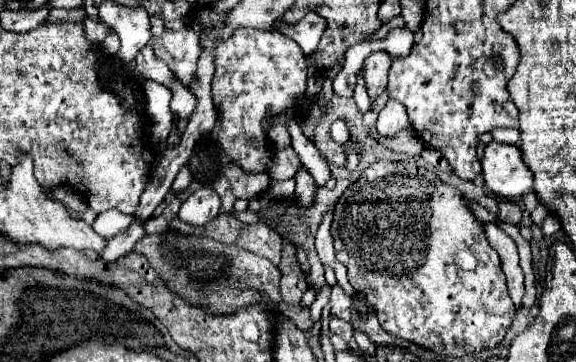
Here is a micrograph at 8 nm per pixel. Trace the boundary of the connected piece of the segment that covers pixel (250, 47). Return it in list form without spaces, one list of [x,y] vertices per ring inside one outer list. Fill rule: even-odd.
[[[274,27],[268,31],[262,29],[236,29],[228,41],[220,41],[216,47],[216,73],[212,79],[212,99],[220,113],[220,127],[218,127],[218,143],[230,159],[230,163],[240,165],[246,173],[266,173],[274,181],[293,178],[302,163],[294,149],[286,147],[282,151],[268,149],[268,129],[272,127],[272,119],[286,113],[294,107],[304,91],[306,91],[306,59],[302,49],[288,39],[286,35],[278,33]]]

